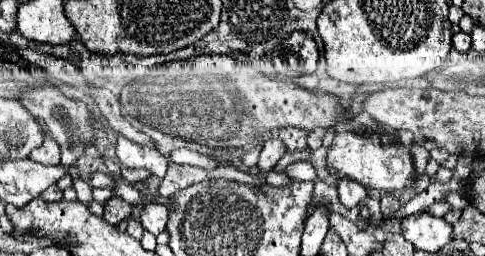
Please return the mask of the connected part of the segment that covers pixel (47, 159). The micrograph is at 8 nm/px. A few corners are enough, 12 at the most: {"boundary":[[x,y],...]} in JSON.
{"boundary":[[46,133],[44,145],[30,153],[42,165],[60,163],[60,147]]}

